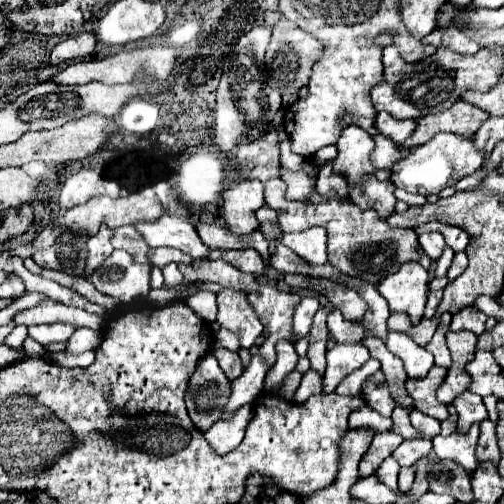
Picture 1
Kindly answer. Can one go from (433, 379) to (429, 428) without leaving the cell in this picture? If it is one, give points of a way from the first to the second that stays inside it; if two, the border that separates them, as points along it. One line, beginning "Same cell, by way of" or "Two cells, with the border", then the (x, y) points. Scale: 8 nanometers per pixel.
Two cells, with the border (414, 408), (420, 410), (421, 413), (427, 414), (428, 416), (431, 416), (432, 418), (437, 418), (439, 421), (441, 421)

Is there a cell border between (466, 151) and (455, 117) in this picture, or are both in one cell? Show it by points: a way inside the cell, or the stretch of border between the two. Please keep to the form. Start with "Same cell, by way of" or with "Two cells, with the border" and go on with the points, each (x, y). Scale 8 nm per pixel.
Two cells, with the border (413, 149), (416, 146), (429, 142), (433, 135), (439, 133), (454, 133), (473, 139)

